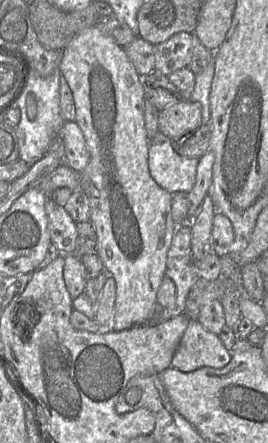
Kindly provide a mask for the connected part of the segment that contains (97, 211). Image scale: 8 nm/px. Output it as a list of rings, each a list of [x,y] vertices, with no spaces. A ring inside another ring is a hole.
[[[95,25],[81,30],[66,45],[59,70],[72,91],[75,122],[83,133],[89,153],[89,162],[81,173],[80,189],[91,207],[90,221],[97,236],[96,252],[116,282],[113,330],[123,331],[147,324],[159,306],[157,292],[166,276],[167,255],[178,225],[172,217],[172,194],[160,187],[149,171],[150,140],[144,121],[143,77],[137,73],[124,48]]]

